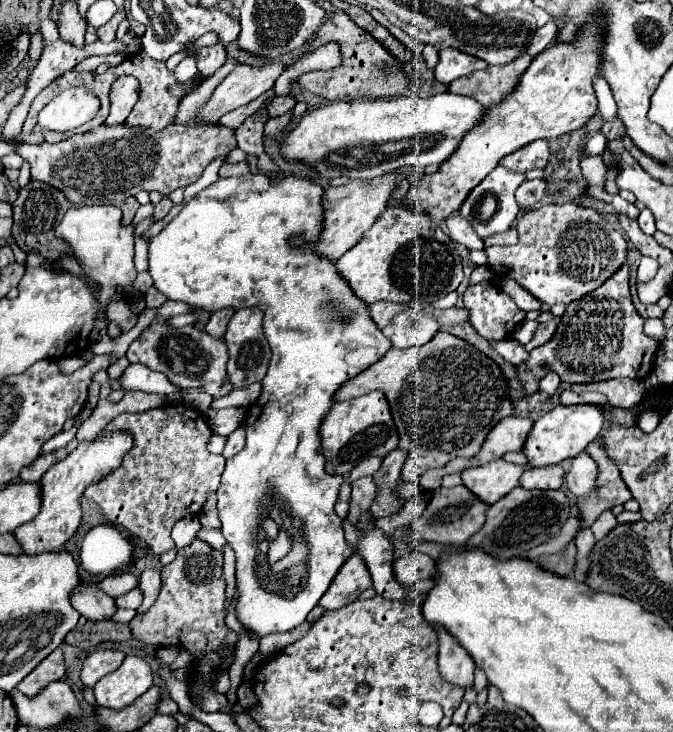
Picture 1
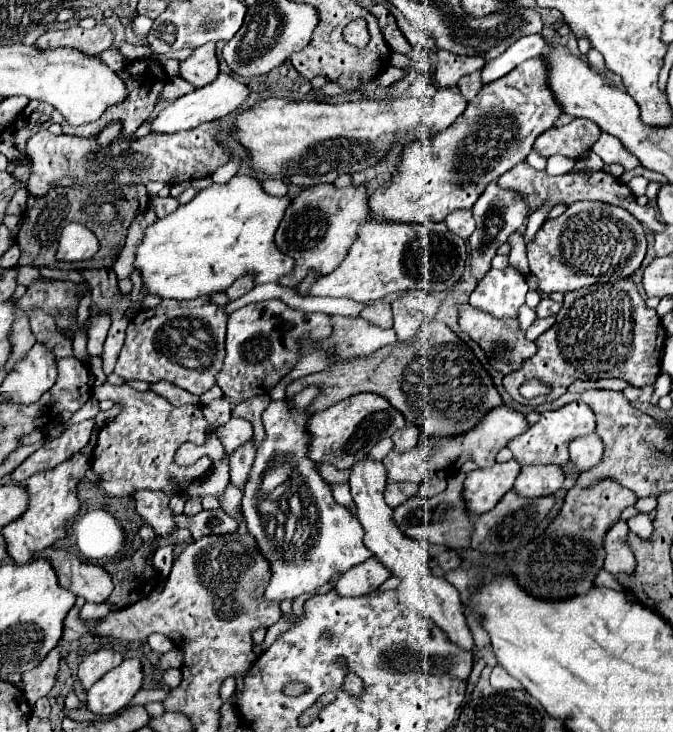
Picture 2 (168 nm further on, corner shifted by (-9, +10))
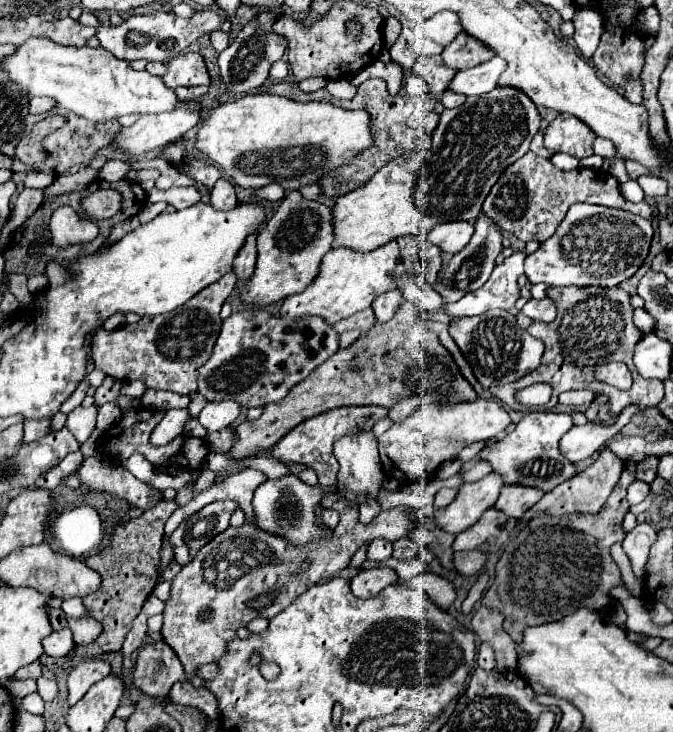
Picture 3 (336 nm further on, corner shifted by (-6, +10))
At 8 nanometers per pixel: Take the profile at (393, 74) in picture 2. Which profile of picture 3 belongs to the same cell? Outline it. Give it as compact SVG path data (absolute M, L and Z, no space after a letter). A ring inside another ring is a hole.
M376 60L376 62L364 66L364 70L360 70L356 76L352 76L350 82L354 86L360 86L362 82L366 82L370 78L382 78L388 84L388 92L392 96L396 96L400 86L402 86L402 68L396 62L392 62L392 60L390 62Z

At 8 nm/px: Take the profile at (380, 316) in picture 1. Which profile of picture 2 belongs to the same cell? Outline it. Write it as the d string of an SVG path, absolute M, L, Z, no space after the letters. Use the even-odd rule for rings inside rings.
M377 302L373 306L367 306L363 312L361 312L363 318L367 318L369 322L375 322L377 326L383 326L383 328L391 328L393 326L393 314L391 314L391 304L387 302Z

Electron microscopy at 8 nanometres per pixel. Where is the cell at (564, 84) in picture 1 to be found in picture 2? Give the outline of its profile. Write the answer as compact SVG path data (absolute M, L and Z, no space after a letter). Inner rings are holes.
M535 56L523 64L519 64L515 70L511 70L507 76L485 84L469 104L467 110L447 128L443 134L437 134L431 142L413 140L411 146L407 146L399 158L399 174L379 186L371 198L371 218L377 220L397 220L397 222L441 222L445 220L453 210L459 208L471 208L479 194L483 194L483 186L491 182L491 178L499 178L531 152L531 146L539 134L553 128L559 122L559 116L563 114L559 102L555 100L553 90L547 82L547 58ZM423 146L431 146L429 152L423 152ZM437 154L437 158L433 156Z

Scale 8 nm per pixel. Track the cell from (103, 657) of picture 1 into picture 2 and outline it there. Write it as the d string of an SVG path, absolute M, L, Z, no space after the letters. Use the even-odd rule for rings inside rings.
M101 648L101 650L89 654L79 666L79 678L83 682L83 688L89 690L103 674L113 670L121 662L123 662L123 654L109 650L109 648Z

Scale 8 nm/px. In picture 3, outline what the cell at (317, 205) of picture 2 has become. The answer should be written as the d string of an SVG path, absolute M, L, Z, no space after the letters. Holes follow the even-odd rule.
M290 192L268 220L266 228L258 234L258 262L252 278L242 286L240 300L250 306L264 308L278 300L284 300L310 286L320 258L332 244L332 216L330 208L316 200L304 200L300 192Z

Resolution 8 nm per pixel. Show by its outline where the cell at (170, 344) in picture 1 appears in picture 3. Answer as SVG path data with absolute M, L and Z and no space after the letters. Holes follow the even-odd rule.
M230 270L218 282L204 288L200 294L192 296L184 306L168 314L160 314L154 318L142 318L136 324L126 324L120 330L106 332L100 328L94 334L94 364L98 370L106 372L106 376L118 380L142 380L148 388L172 390L178 394L196 392L196 368L202 366L212 346L218 338L222 320L220 308L236 286L236 274Z

